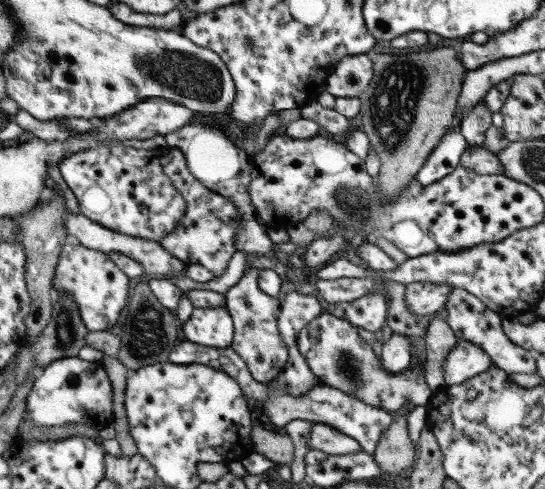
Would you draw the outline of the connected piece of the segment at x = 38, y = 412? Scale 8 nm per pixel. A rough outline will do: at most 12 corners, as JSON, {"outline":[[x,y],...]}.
{"outline":[[59,358],[26,399],[36,426],[114,424],[100,362]]}

